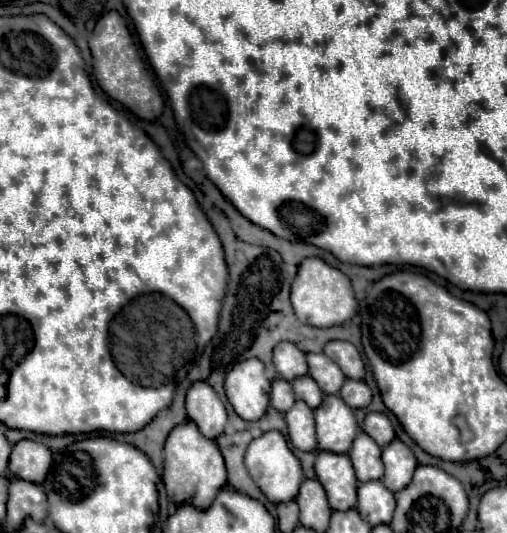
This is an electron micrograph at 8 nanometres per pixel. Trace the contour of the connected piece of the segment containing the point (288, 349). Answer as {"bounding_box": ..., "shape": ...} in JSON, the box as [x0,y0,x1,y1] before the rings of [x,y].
{"bounding_box":[272,342,308,382],"shape":[[[280,342],[274,348],[274,358],[272,358],[278,374],[292,382],[298,376],[304,376],[308,372],[306,366],[306,354],[302,350],[298,350],[292,342]]]}

